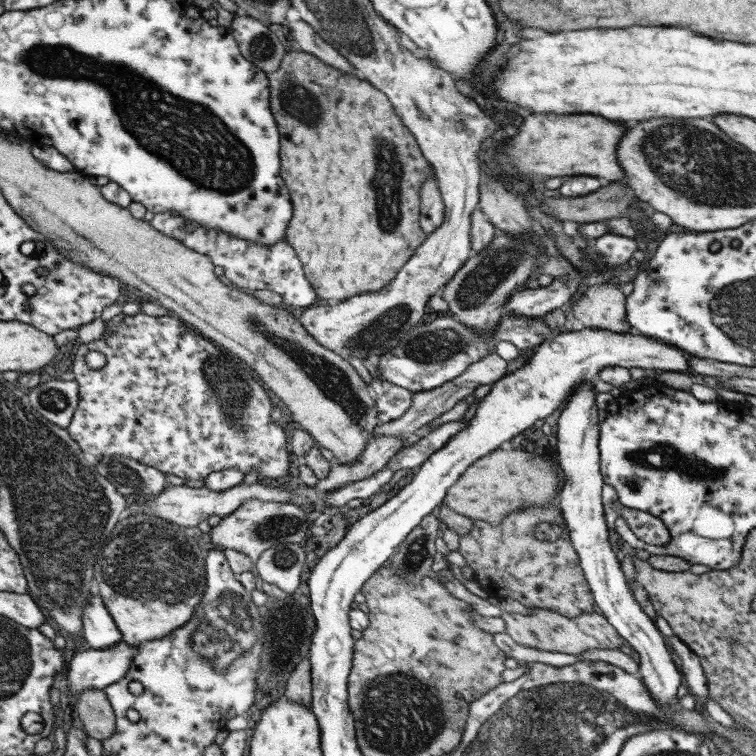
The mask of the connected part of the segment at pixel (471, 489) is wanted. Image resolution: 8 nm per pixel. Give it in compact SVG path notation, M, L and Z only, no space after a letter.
M522 448L494 450L490 455L474 462L460 478L448 488L443 504L462 516L483 520L492 524L502 523L502 519L512 511L528 507L544 507L559 500L558 467L533 455Z

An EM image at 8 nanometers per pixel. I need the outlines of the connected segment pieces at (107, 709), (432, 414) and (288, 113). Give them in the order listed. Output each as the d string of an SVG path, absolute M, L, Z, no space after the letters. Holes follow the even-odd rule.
M82 690L76 704L82 726L90 738L108 740L116 732L116 715L107 699L106 690Z
M497 353L488 354L484 356L484 358L479 359L476 363L470 364L467 371L464 371L464 373L457 378L446 382L442 387L414 393L410 408L408 408L398 420L378 424L376 428L374 428L370 439L374 439L376 435L404 435L415 437L416 430L424 425L428 425L434 418L438 418L438 416L441 416L444 412L448 412L448 410L454 408L457 402L465 400L467 396L473 395L475 389L479 386L492 385L494 382L501 380L509 371L508 363L506 360L500 358Z
M294 49L284 54L278 70L270 72L267 77L270 87L270 108L276 118L276 124L280 126L280 164L282 164L280 174L290 190L290 198L292 198L292 206L294 206L292 220L288 222L288 227L286 227L286 240L300 259L302 268L306 272L305 277L312 288L316 290L318 298L324 298L330 303L338 303L346 298L364 294L364 292L378 292L396 278L416 248L426 240L428 234L422 230L420 224L420 187L422 187L422 183L426 183L426 179L430 175L436 175L433 166L424 158L416 138L412 136L408 128L404 127L404 124L401 124L402 120L396 116L396 110L390 104L388 97L360 76L344 74L344 72L324 64L320 58L316 58L308 52ZM314 138L316 138L320 154L324 154L324 156L318 156L318 152L314 152Z

